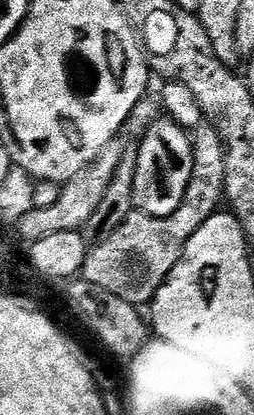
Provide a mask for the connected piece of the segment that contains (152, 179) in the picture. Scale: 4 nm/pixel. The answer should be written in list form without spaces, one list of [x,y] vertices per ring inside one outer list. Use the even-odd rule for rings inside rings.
[[[161,117],[156,123],[149,124],[140,143],[137,168],[133,171],[132,206],[144,215],[167,217],[179,209],[187,193],[193,168],[193,140],[186,128],[180,127],[168,117]]]

